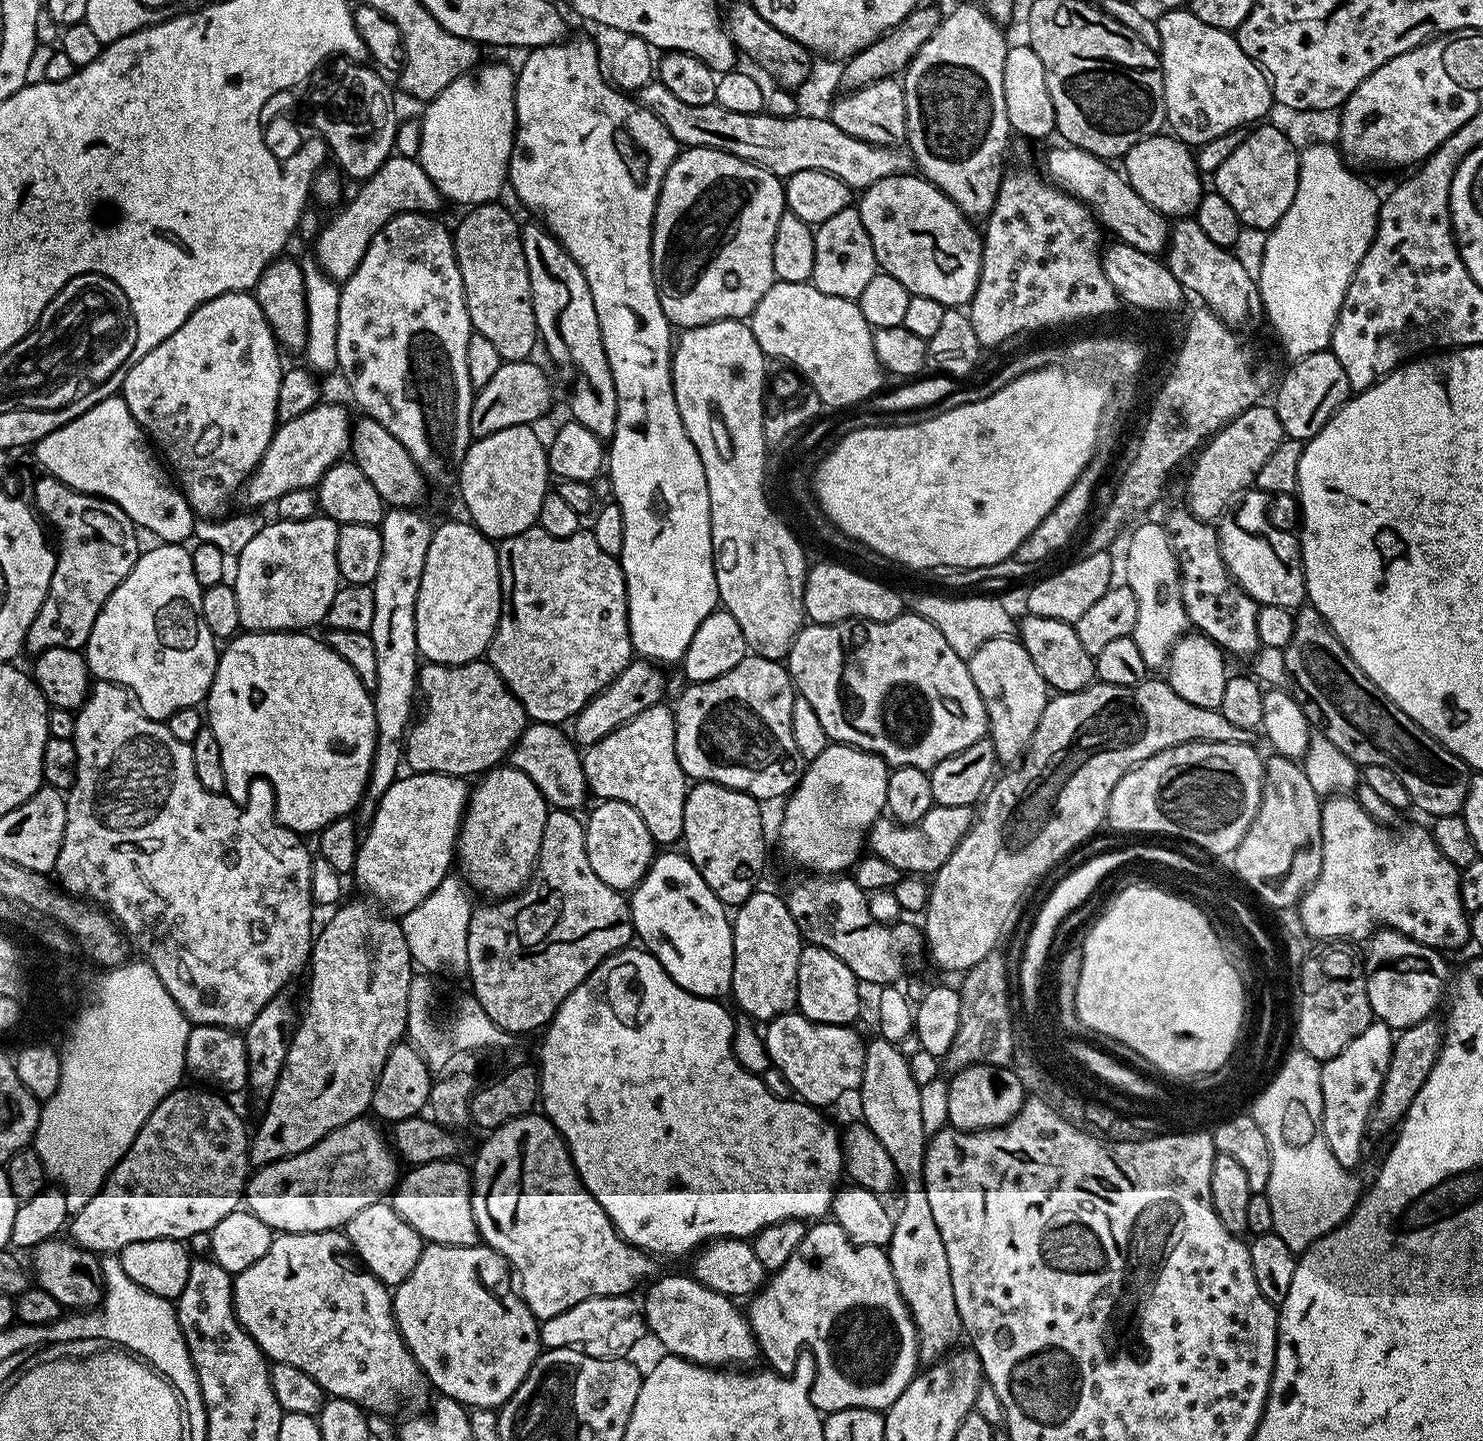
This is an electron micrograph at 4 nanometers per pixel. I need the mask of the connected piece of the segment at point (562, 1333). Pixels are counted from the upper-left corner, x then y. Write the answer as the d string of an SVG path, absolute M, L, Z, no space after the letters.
M595 1296L554 1318L541 1321L540 1342L545 1349L576 1348L588 1357L623 1359L644 1336L647 1324L643 1307L633 1297Z

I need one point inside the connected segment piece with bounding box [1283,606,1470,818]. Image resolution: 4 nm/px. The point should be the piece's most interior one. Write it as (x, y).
(1340, 701)

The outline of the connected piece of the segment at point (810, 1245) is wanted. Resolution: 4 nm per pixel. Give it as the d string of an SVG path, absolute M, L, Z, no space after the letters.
M835 1222L813 1223L805 1231L802 1242L798 1242L798 1250L794 1250L794 1254L790 1254L790 1259L786 1262L786 1266L782 1266L778 1271L771 1273L765 1279L763 1288L755 1296L751 1297L747 1304L748 1325L756 1336L756 1347L759 1355L761 1357L765 1356L772 1363L769 1364L771 1371L778 1372L782 1376L792 1376L795 1373L796 1363L800 1360L800 1351L803 1348L808 1348L809 1354L812 1355L812 1364L816 1367L816 1373L813 1374L812 1380L810 1379L808 1384L808 1393L810 1394L810 1402L814 1402L814 1406L822 1414L846 1410L847 1408L886 1410L896 1401L898 1394L902 1394L902 1390L906 1390L906 1386L910 1386L910 1382L918 1374L916 1364L919 1365L921 1363L920 1339L916 1336L916 1324L912 1321L910 1310L898 1290L898 1282L894 1282L894 1270L888 1261L887 1251L878 1246L855 1245L847 1233L844 1232L842 1226Z

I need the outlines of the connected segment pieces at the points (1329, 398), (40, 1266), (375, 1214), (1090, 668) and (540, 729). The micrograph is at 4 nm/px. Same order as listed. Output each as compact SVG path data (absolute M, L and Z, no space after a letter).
M1330 350L1306 354L1291 367L1285 376L1283 373L1279 377L1278 387L1274 392L1274 407L1278 422L1282 422L1285 437L1307 442L1350 399L1352 387L1346 378L1346 370L1342 370L1342 362L1338 362L1338 358Z
M53 1238L31 1249L30 1272L35 1283L46 1294L54 1294L66 1310L87 1310L96 1307L104 1296L104 1275L101 1257L95 1252L80 1248L68 1238Z
M377 1202L358 1210L346 1226L346 1240L354 1251L360 1255L359 1263L367 1271L373 1272L381 1282L395 1286L410 1278L410 1270L418 1266L418 1258L424 1249L425 1240L393 1209L391 1203Z
M1025 615L1025 620L1018 624L1018 639L1024 645L1026 654L1034 658L1034 666L1046 678L1049 689L1057 693L1077 692L1093 683L1096 676L1096 662L1078 642L1078 634L1075 627L1065 620L1054 618L1042 618L1041 616Z
M529 723L510 753L510 764L511 767L522 770L522 774L526 774L526 778L530 778L530 782L538 786L538 790L553 809L579 809L584 796L589 795L581 749L573 743L563 727Z

